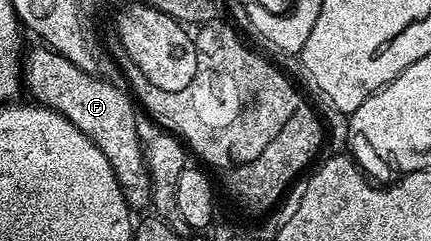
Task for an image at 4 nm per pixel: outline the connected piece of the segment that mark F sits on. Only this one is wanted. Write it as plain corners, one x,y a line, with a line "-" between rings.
37,44
37,47
30,54
28,51
23,62
23,80
27,85
27,90
30,90
37,97
34,99
40,105
57,110
63,116
67,116
67,120
71,120
74,129
80,131
82,137
86,138
97,149
97,153
104,156
106,162
111,164
113,176
119,180
121,190
124,192
130,207
148,207
151,202
151,171
149,165
145,163
145,148
141,141
139,121
137,122
137,114
133,111
134,99
124,89
121,91
119,87
112,86
111,83
96,78
97,76
96,73
71,64
71,60
64,58
58,50
50,50
44,44

